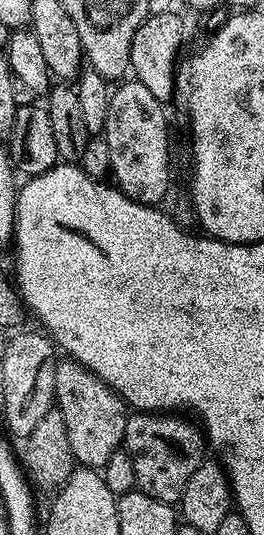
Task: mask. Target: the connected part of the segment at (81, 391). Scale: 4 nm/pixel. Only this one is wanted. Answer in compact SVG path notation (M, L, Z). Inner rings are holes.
M69 358L55 363L56 390L54 403L56 411L64 418L64 430L68 430L68 446L72 446L75 461L83 468L101 470L108 458L123 447L126 439L127 405L97 376L81 368Z

